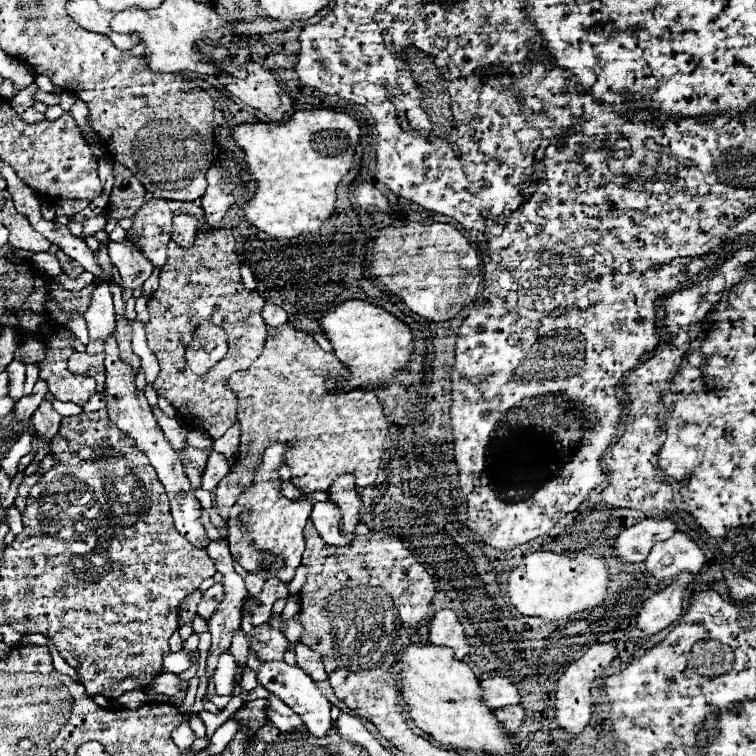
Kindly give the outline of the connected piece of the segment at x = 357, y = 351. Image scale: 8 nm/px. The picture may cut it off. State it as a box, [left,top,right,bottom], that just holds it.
[320,301,412,391]

